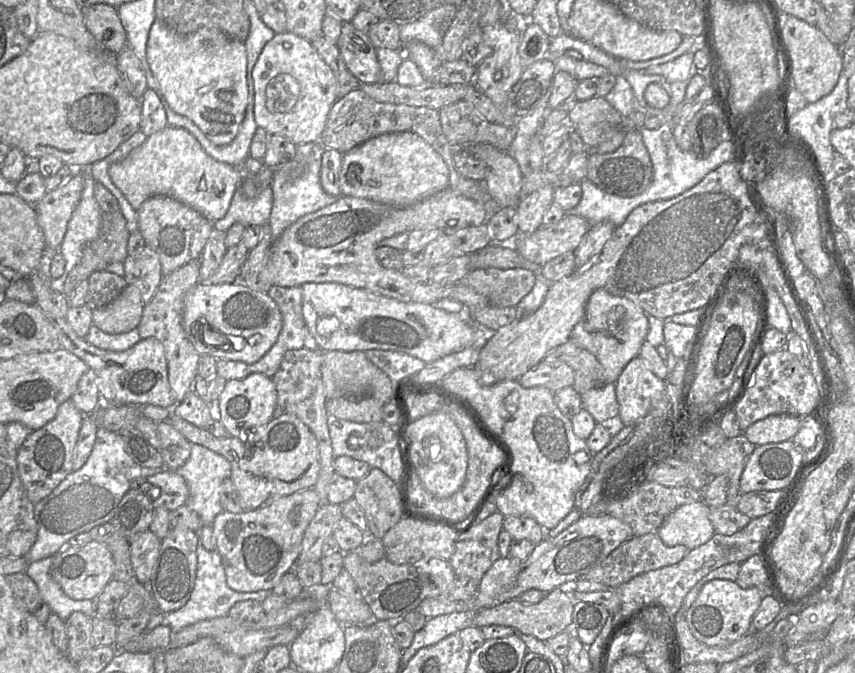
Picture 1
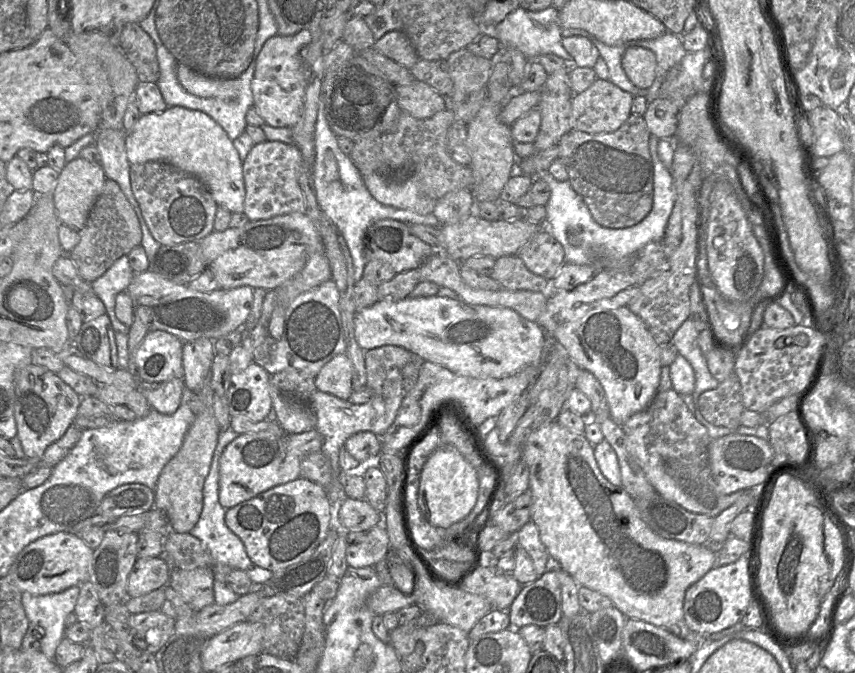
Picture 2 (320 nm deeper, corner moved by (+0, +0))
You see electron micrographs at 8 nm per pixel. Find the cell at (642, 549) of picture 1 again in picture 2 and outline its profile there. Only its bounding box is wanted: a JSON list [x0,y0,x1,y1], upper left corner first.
[507,571,562,629]

